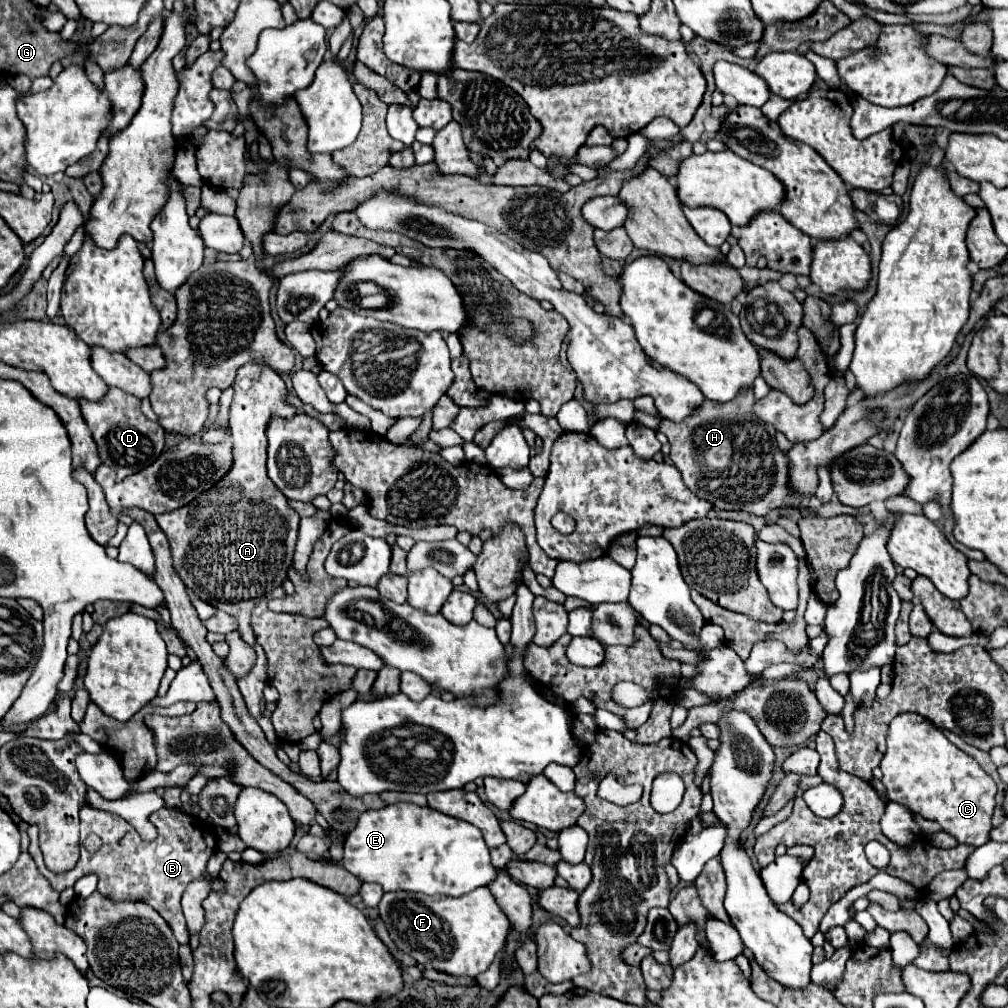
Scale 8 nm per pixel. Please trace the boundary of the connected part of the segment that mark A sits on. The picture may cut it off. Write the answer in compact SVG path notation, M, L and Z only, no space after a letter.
M246 363L244 367L240 367L234 381L234 401L230 405L230 435L234 443L234 465L230 473L210 491L194 499L190 505L156 517L160 529L166 533L170 541L174 569L180 575L182 583L188 589L192 589L202 601L234 615L238 619L238 631L242 639L250 645L256 643L254 631L250 627L250 615L256 605L256 599L264 599L268 593L272 593L272 589L280 587L282 581L286 579L286 569L292 563L300 521L300 515L288 505L282 491L278 491L278 487L274 487L274 483L270 483L270 477L266 475L268 419L274 413L296 411L294 407L284 403L284 393L286 385L272 367L264 363Z

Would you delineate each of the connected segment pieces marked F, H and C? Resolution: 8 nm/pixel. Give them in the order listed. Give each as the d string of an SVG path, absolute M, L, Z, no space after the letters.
M478 887L462 897L428 897L422 893L384 893L378 903L380 919L386 923L394 945L412 955L422 967L436 967L456 977L476 977L484 973L504 947L510 931L508 917L494 901L488 887Z
M746 389L730 403L702 401L702 405L682 423L664 419L660 431L666 433L672 445L670 459L680 469L686 487L718 509L746 511L754 515L768 515L780 507L808 511L812 499L790 495L790 459L786 459L786 453L776 445L776 429L754 415L754 401L752 389Z
M902 713L890 723L888 751L880 769L890 801L906 803L906 807L924 819L940 823L942 831L950 833L958 843L980 847L990 839L996 783L974 757L952 745L946 735L922 715Z

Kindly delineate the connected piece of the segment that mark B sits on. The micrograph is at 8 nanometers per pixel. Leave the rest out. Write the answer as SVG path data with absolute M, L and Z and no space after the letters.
M84 805L80 811L80 859L72 871L66 873L48 871L42 859L42 851L38 847L36 827L28 827L30 855L34 855L40 873L50 881L50 885L56 891L74 887L76 881L86 873L96 873L100 877L98 891L102 895L112 897L116 901L124 899L146 901L168 921L178 943L182 945L190 941L190 933L182 913L182 893L190 881L204 875L210 855L214 855L214 851L218 849L216 829L202 819L198 819L196 823L192 815L178 809L158 809L156 813L150 815L150 823L154 823L160 835L154 841L144 841L140 833L122 817Z

